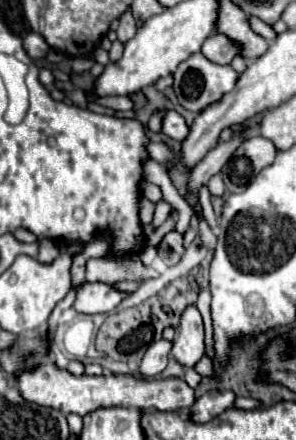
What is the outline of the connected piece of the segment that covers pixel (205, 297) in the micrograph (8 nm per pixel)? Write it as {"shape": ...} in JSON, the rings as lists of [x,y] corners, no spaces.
{"shape":[[[201,290],[198,294],[197,308],[203,318],[205,329],[205,354],[213,358],[213,328],[210,313],[211,294],[207,290]]]}

